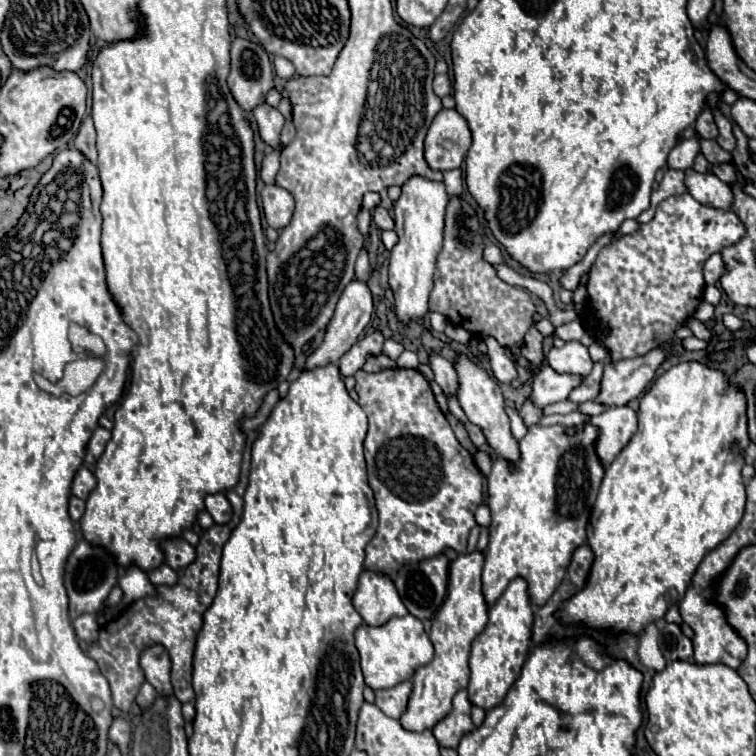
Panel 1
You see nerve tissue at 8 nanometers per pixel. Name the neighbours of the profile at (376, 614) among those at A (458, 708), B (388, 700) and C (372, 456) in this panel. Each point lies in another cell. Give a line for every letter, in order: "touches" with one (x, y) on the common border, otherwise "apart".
A: apart
B: apart
C: touches (379, 572)

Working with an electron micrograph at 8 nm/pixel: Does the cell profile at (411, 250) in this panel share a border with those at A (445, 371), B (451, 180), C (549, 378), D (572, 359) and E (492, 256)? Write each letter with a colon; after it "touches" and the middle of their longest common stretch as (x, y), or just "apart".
A: apart
B: touches (445, 189)
C: apart
D: apart
E: apart

